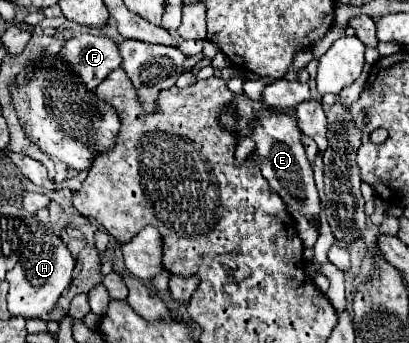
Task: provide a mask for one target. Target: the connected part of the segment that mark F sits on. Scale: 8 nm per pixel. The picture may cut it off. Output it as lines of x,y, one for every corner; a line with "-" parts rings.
77,35
65,43
61,55
89,89
95,89
121,65
119,45
105,35

